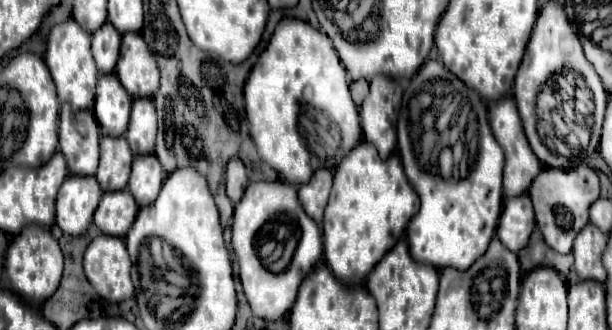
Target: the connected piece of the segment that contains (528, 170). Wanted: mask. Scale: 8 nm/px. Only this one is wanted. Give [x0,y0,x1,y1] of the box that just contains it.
[489,98,541,198]

